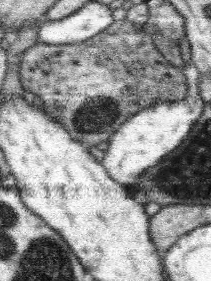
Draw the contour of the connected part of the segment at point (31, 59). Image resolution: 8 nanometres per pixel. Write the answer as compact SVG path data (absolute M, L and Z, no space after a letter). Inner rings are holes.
M127 20L114 21L106 31L83 42L36 44L23 53L19 74L21 86L41 98L44 111L89 146L109 141L121 123L157 103L159 97L182 101L189 93L182 71L162 57L142 25Z

